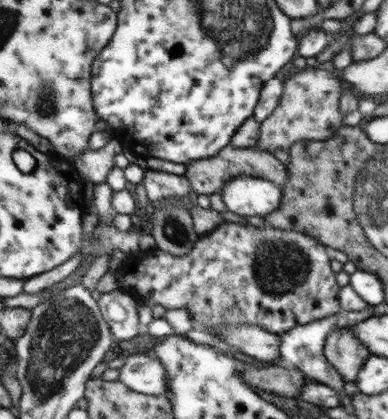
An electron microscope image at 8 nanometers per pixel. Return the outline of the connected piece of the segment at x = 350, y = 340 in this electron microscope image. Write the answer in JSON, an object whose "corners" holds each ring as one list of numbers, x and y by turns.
{"corners":[[333,329,324,344,325,356,329,364,342,376,344,383,356,382,363,362,369,356,369,348,349,329]]}

